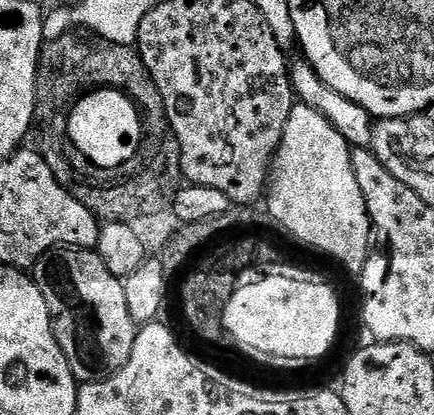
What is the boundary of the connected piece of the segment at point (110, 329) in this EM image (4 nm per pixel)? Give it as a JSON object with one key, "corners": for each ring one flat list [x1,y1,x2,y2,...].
{"corners":[[65,246,37,260,32,265,32,272,38,278,47,276,42,289,44,302,48,302,54,337,68,358,74,379,83,385,115,376,128,362,138,337,132,314,128,314,122,280,110,273,97,251]]}

